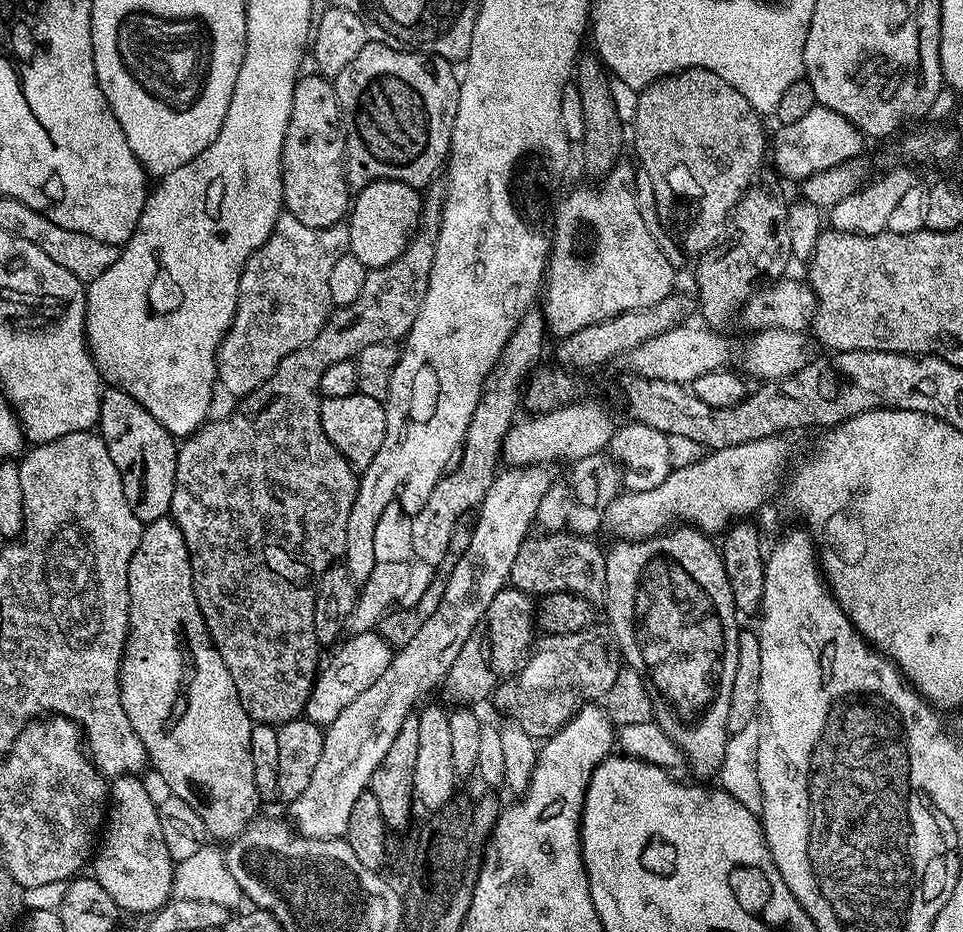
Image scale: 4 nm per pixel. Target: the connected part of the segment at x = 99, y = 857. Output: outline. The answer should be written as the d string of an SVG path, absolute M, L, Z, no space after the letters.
M129 774L117 776L111 781L110 795L106 800L106 819L102 825L102 839L94 852L94 879L100 883L102 890L106 890L106 894L110 894L110 898L114 898L116 907L125 913L153 914L172 896L174 861L170 858L170 850L166 850L166 842L162 838L157 801L152 801L147 786L140 779L139 775Z

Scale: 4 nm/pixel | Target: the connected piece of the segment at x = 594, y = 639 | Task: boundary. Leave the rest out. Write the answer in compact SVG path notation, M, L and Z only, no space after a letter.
M593 626L583 628L574 634L555 637L556 648L544 648L541 652L533 651L523 661L522 667L516 675L503 681L496 689L494 701L496 700L497 706L502 711L509 712L512 715L509 717L515 723L520 724L522 730L526 730L526 734L530 734L533 738L547 738L554 735L563 724L570 722L570 718L582 705L607 697L608 691L611 690L620 673L622 657L620 649L617 648L616 642L612 638L611 631L601 628Z

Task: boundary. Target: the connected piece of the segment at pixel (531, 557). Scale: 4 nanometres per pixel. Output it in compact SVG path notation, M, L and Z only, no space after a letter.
M567 530L545 531L540 537L529 538L522 542L518 550L518 558L514 558L511 587L527 592L533 598L549 596L552 592L569 592L590 601L593 606L603 605L606 594L606 552L595 544L595 539L579 535Z

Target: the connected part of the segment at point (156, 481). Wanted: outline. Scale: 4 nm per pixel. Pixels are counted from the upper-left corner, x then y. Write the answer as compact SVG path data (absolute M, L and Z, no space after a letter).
M109 387L100 397L98 435L106 442L106 450L114 466L118 466L124 497L126 502L130 502L130 510L134 510L134 518L147 522L168 516L172 511L172 499L174 498L178 444L174 437L164 429L162 422L158 422L158 418L154 418L154 414L150 414L146 406L130 398L130 394L126 394L121 388Z

